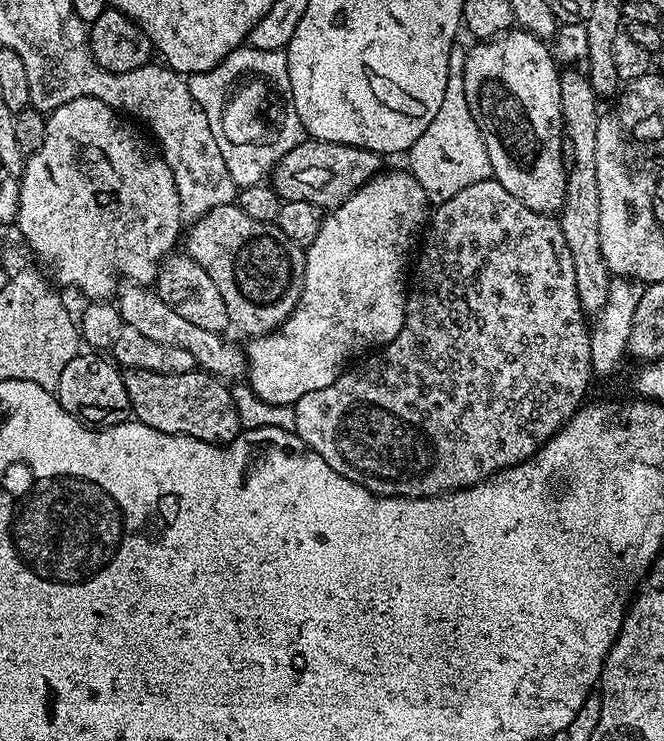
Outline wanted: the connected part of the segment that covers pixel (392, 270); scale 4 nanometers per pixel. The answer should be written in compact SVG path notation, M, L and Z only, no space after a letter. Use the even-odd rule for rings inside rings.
M381 171L373 176L371 180L367 180L354 194L350 194L350 198L346 198L346 202L342 202L325 215L322 226L318 230L318 238L314 238L314 242L304 253L304 285L302 286L302 294L296 304L296 308L288 315L286 322L281 324L279 328L274 329L273 332L266 333L264 336L257 336L247 341L246 383L254 390L254 394L258 394L258 398L262 398L271 404L290 404L295 406L298 398L302 398L302 394L310 394L310 390L318 390L322 386L330 386L345 372L346 366L351 365L357 358L371 353L373 350L383 348L385 344L388 344L396 337L398 330L402 330L404 325L404 302L406 299L406 273L410 268L408 255L412 252L412 239L415 238L416 231L420 228L420 223L422 223L421 228L425 223L426 213L430 208L420 183L412 177L411 171L403 171Z

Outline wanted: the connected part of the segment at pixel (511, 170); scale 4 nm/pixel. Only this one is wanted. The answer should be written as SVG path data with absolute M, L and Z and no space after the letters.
M509 30L503 36L473 45L467 49L464 59L464 93L470 114L474 114L474 122L478 122L486 142L493 173L498 174L500 184L506 186L514 198L530 206L530 210L559 213L564 206L568 174L566 152L560 149L560 143L563 145L566 140L560 105L561 69L553 49L534 33L523 30Z

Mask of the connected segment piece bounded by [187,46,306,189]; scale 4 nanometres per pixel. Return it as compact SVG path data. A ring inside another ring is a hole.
M241 46L218 66L205 72L191 73L187 81L190 94L194 94L198 106L202 106L206 114L206 122L210 122L214 142L218 142L218 150L222 150L226 170L230 170L230 178L234 178L237 189L261 183L276 163L305 139L304 124L298 118L292 97L288 58L283 51ZM250 86L264 88L262 106L242 106L246 102L240 102L238 94Z

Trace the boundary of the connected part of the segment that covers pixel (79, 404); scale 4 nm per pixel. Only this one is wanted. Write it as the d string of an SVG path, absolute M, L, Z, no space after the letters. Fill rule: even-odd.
M77 354L74 359L71 360L70 363L66 365L66 370L62 370L62 378L58 378L58 386L54 390L54 395L57 400L59 400L60 405L68 411L71 416L73 416L76 420L81 420L82 423L87 424L93 428L112 428L116 424L123 424L125 420L129 419L132 416L132 407L130 406L130 394L126 394L126 386L124 385L124 378L121 372L121 369L117 367L115 363L111 359L105 358L103 360L103 355L100 354L90 354L94 356L84 356L85 354Z

